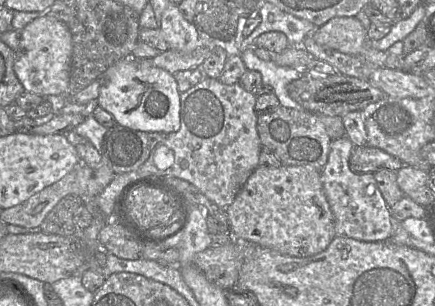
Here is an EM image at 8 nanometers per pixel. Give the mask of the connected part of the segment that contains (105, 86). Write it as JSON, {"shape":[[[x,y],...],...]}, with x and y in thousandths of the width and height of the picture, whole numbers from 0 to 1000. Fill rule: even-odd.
{"shape":[[[285,190],[255,212],[228,255],[225,346],[251,366],[276,408],[329,431],[400,435],[414,422],[414,301],[400,245],[347,206],[347,190]]]}

